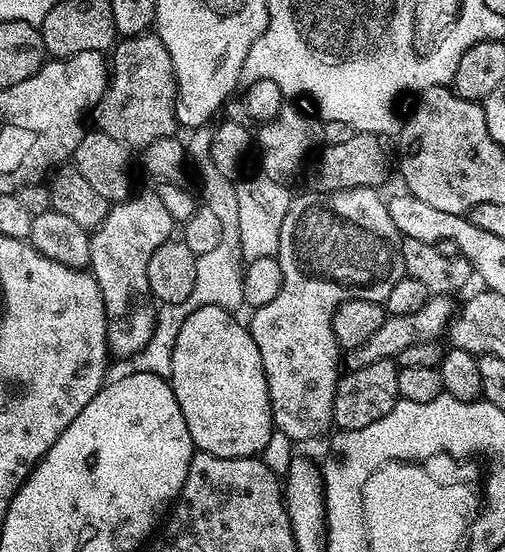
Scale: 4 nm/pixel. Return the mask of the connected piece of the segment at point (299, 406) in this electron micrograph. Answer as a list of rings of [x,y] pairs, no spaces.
[[[358,187],[357,189],[335,189],[333,193],[307,192],[293,200],[290,211],[286,211],[286,219],[282,219],[282,235],[280,236],[280,251],[278,254],[278,260],[282,267],[282,291],[278,291],[278,295],[274,299],[270,299],[270,303],[255,309],[251,314],[253,316],[252,321],[250,320],[250,332],[254,343],[258,343],[258,355],[262,355],[262,367],[266,371],[268,394],[272,400],[273,426],[289,437],[293,443],[312,441],[315,437],[322,436],[327,429],[331,430],[333,428],[334,395],[336,394],[336,385],[340,382],[342,376],[342,350],[340,344],[336,342],[334,327],[332,326],[334,311],[341,303],[350,299],[370,299],[381,303],[387,302],[394,283],[398,283],[406,275],[402,251],[400,250],[402,235],[398,231],[398,227],[394,227],[394,219],[390,219],[390,211],[385,198],[383,196],[380,198],[381,194],[377,190]]]

